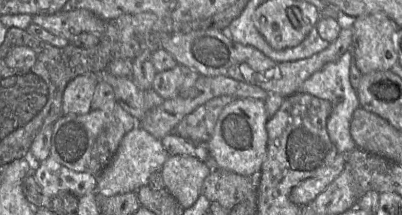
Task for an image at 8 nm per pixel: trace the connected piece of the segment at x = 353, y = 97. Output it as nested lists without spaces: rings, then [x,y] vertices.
[[[348,50],[338,60],[326,64],[322,69],[312,74],[297,91],[309,93],[333,104],[332,112],[327,121],[327,131],[338,153],[348,153],[357,147],[350,134],[350,122],[352,114],[360,106],[360,102],[357,91],[350,83],[351,61],[352,54]]]

